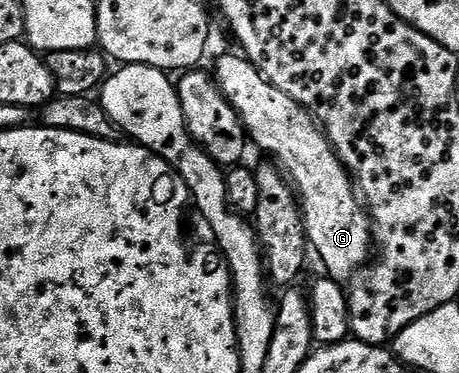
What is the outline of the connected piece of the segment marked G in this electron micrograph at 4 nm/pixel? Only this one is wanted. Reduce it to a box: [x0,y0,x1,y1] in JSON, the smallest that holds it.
[213,54,373,281]

